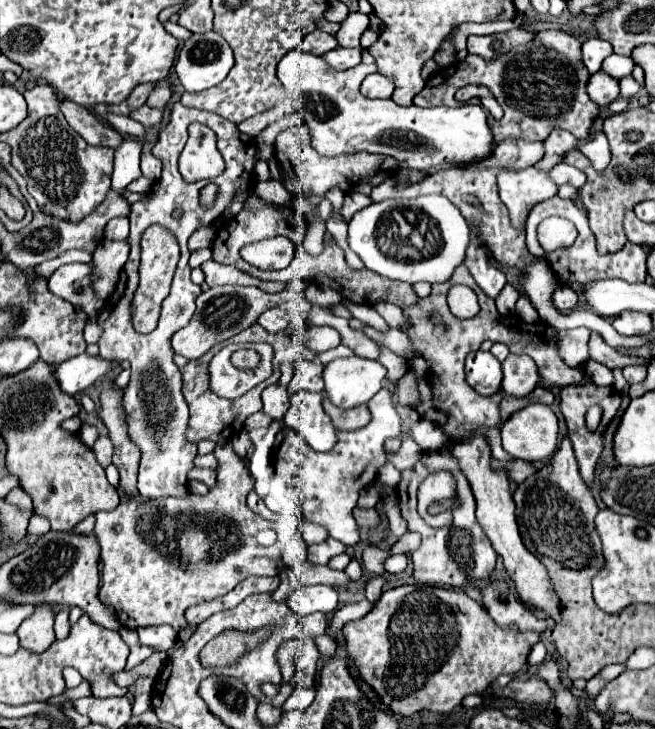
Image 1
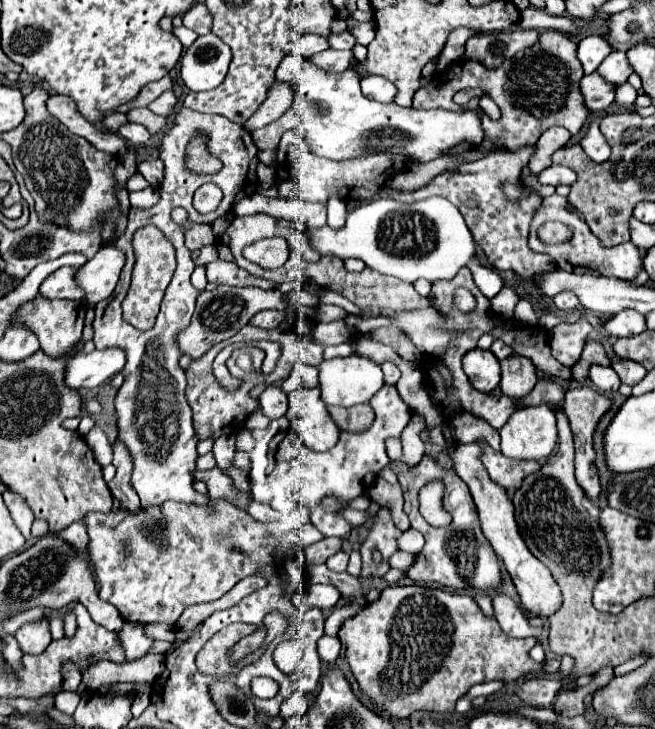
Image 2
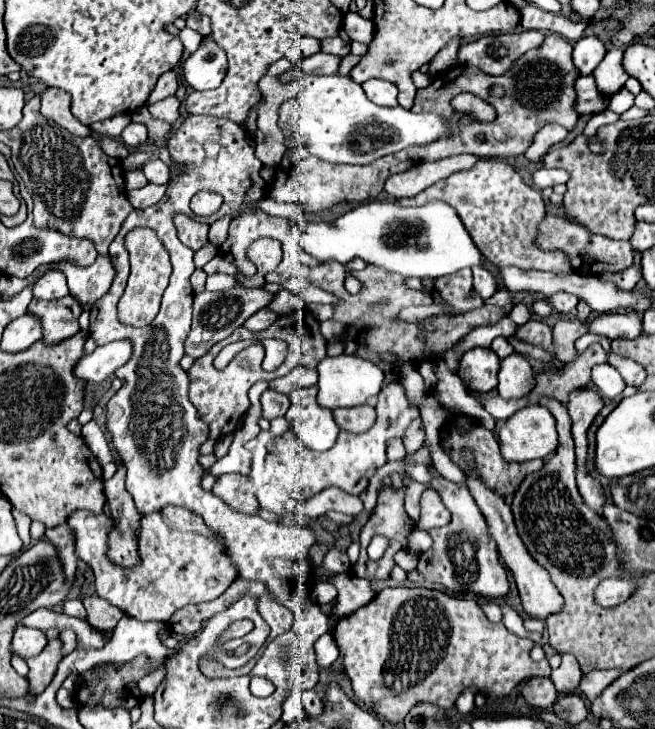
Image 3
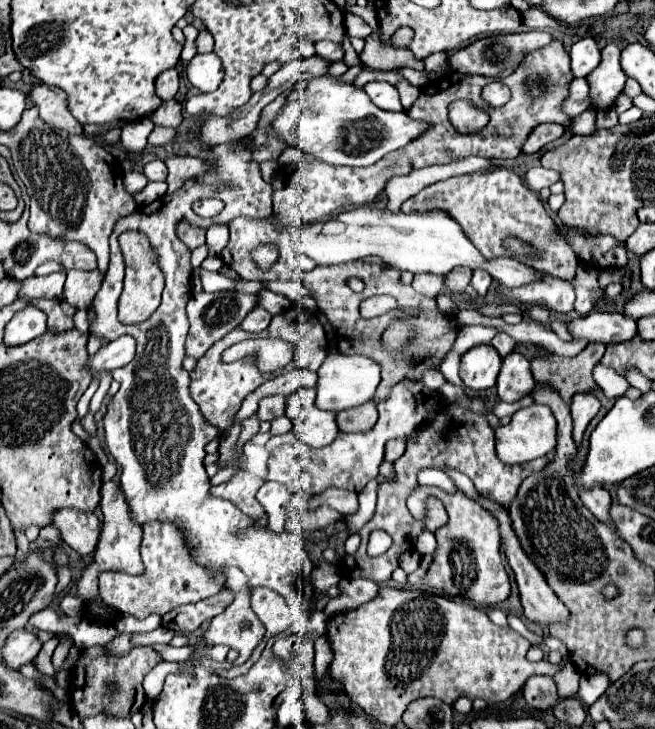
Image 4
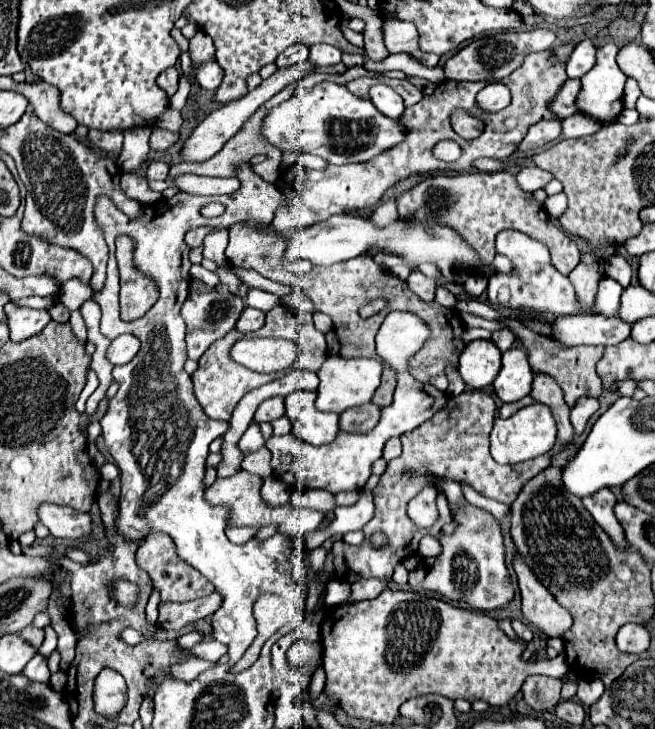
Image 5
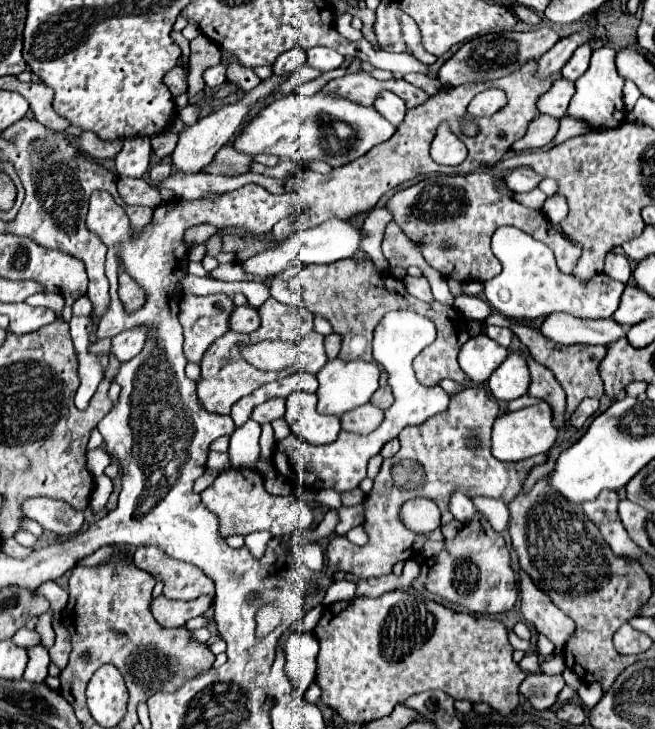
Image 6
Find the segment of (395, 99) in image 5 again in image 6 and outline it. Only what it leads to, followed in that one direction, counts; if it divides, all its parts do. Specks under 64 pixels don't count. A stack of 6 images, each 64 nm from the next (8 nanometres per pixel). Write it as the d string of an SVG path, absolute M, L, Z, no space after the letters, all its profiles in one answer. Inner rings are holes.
M380 92L376 96L376 102L374 102L374 108L394 126L398 128L406 116L406 106L404 106L404 100L400 100L396 94L392 92Z

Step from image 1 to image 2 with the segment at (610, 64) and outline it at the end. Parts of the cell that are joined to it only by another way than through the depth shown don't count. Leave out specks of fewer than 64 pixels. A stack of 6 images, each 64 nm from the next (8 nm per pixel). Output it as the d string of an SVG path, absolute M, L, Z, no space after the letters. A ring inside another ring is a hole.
M612 50L612 52L602 60L602 64L598 66L596 72L600 72L600 76L602 76L608 84L620 86L622 82L628 80L628 76L632 74L632 68L630 68L624 52Z

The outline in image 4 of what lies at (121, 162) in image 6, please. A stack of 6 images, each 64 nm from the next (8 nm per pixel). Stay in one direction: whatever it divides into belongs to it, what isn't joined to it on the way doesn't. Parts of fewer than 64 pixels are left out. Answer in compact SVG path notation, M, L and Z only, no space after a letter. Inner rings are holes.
M144 118L140 122L132 122L132 124L126 124L122 128L122 148L134 156L134 154L142 154L144 148L146 148L146 140L148 140L148 134L152 132L152 120L150 118Z

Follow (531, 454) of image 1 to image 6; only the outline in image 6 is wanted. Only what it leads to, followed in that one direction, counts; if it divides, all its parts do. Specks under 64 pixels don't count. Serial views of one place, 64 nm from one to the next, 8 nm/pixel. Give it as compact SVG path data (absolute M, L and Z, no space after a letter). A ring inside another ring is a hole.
M540 402L516 412L506 412L504 416L496 418L494 430L492 430L492 454L502 462L524 460L524 458L548 452L556 436L558 436L558 430L552 424L552 408L546 402Z

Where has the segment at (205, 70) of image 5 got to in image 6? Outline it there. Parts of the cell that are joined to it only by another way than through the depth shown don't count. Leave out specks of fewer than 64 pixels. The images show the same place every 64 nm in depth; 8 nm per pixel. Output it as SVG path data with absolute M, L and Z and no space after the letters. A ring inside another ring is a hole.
M218 64L218 66L208 68L208 70L204 72L204 80L206 80L206 84L208 84L210 88L224 84L224 80L226 80L226 66L224 66L224 64Z

